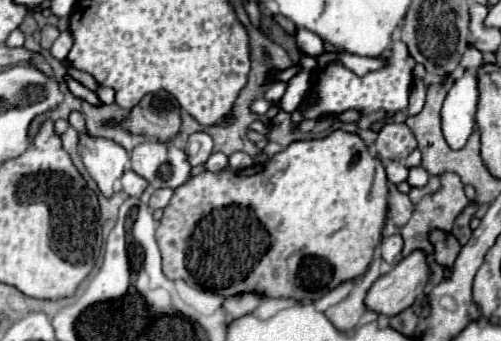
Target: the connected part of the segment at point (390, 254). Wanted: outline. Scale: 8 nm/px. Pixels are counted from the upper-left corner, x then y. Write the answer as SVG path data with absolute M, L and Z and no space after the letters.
M398 234L384 238L384 242L382 242L382 258L384 258L384 262L394 264L398 260L400 252L402 252L402 238Z

